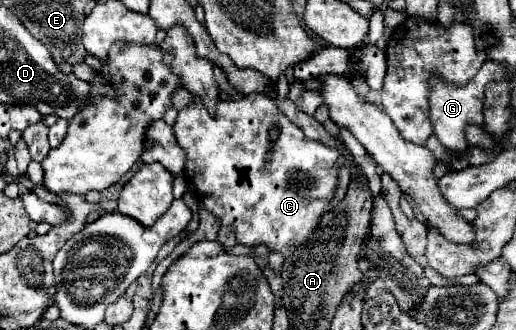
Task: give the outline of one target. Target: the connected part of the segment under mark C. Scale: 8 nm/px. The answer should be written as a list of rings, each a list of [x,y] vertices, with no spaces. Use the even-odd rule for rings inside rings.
[[[248,94],[248,96],[240,98],[238,102],[224,102],[224,100],[220,100],[220,102],[218,102],[218,114],[216,114],[216,116],[210,116],[210,114],[206,112],[202,100],[200,100],[200,98],[194,98],[194,104],[190,104],[190,106],[184,108],[184,110],[180,110],[178,120],[176,120],[176,126],[174,126],[174,134],[176,134],[176,138],[178,138],[178,144],[184,148],[186,156],[188,156],[188,158],[186,158],[186,170],[184,170],[184,176],[190,178],[190,180],[188,180],[188,186],[192,186],[192,188],[198,192],[200,202],[202,202],[214,216],[218,216],[224,226],[232,226],[232,228],[234,228],[236,238],[238,238],[240,244],[254,246],[256,242],[264,242],[272,252],[280,252],[282,256],[290,256],[290,254],[310,236],[310,232],[318,226],[320,216],[324,214],[324,208],[328,206],[328,202],[332,200],[332,196],[334,196],[334,192],[336,192],[336,184],[338,184],[338,172],[336,172],[338,150],[332,150],[332,148],[328,148],[328,146],[320,146],[320,142],[316,142],[316,140],[308,140],[308,138],[304,136],[304,132],[298,130],[298,126],[294,126],[294,124],[278,110],[278,106],[272,102],[272,98],[268,98],[268,96],[264,96],[264,94]],[[274,124],[280,126],[280,138],[274,142],[274,146],[270,146],[270,138],[268,138],[268,136],[270,136],[270,128],[272,128]]]

